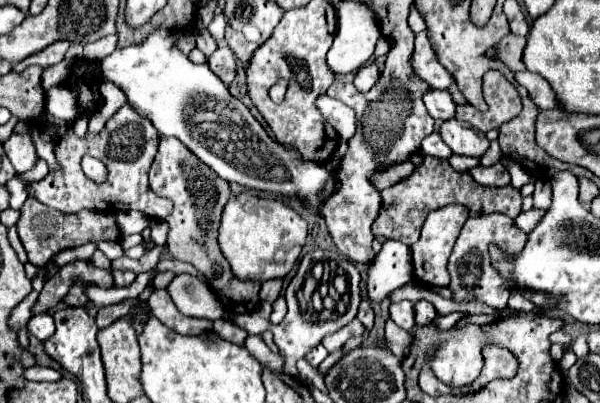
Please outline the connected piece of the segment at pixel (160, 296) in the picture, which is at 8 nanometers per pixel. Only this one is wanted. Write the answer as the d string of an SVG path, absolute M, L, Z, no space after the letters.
M155 289L152 297L148 299L148 305L150 305L150 313L176 333L200 335L204 331L212 331L212 325L214 325L212 321L182 315L172 303L166 289Z

